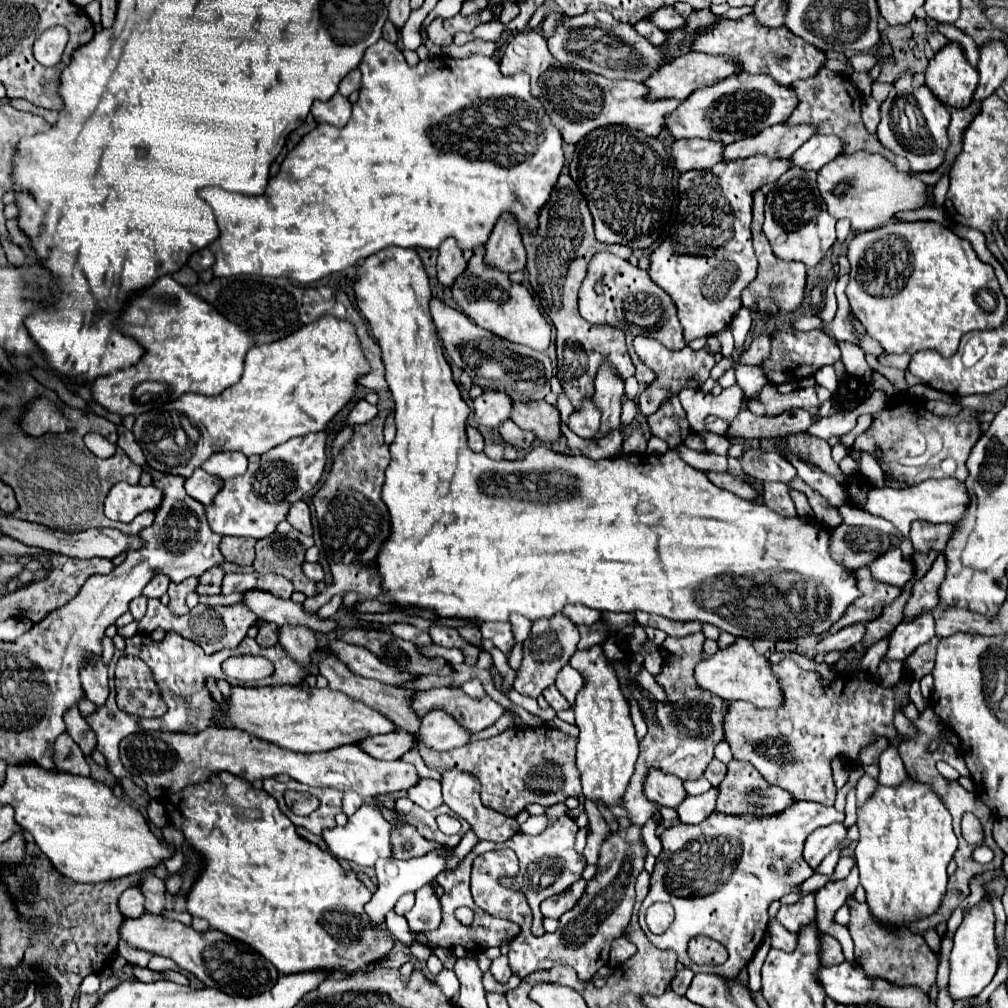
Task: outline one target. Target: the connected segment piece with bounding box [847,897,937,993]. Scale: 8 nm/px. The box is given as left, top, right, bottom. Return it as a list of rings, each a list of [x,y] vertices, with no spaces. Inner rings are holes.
[[[853,897],[847,899],[851,919],[847,923],[847,929],[855,943],[855,963],[863,969],[867,977],[879,977],[887,979],[887,983],[895,985],[913,985],[919,987],[923,993],[929,993],[929,989],[935,983],[937,973],[937,959],[925,939],[917,933],[911,933],[909,927],[903,927],[903,931],[887,931],[887,927],[879,927],[875,919],[871,919],[871,911],[865,903],[857,903]]]

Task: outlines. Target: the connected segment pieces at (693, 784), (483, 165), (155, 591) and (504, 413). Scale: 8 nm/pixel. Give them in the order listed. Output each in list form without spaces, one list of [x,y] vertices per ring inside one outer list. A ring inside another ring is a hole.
[[[704,777],[695,781],[685,781],[683,784],[688,795],[693,796],[701,795],[711,788],[710,782]]]
[[[379,39],[375,45],[371,45],[365,55],[363,63],[359,63],[359,71],[363,75],[361,79],[361,89],[359,89],[359,99],[353,105],[353,117],[345,127],[331,127],[331,125],[317,125],[313,131],[309,131],[293,151],[285,157],[283,165],[277,177],[273,177],[267,185],[265,195],[259,197],[247,197],[247,195],[237,195],[223,191],[219,187],[207,187],[201,191],[201,197],[213,207],[221,237],[213,241],[209,247],[215,255],[215,265],[213,273],[217,277],[231,277],[231,275],[265,275],[265,277],[287,277],[293,279],[294,283],[303,286],[309,286],[331,273],[343,271],[347,267],[357,265],[361,259],[397,245],[397,247],[407,247],[407,249],[437,249],[445,239],[453,237],[459,245],[461,251],[465,249],[475,249],[481,247],[497,219],[503,213],[511,213],[521,229],[527,229],[529,233],[537,233],[539,227],[539,209],[547,203],[551,197],[551,191],[557,183],[557,177],[561,175],[561,169],[565,165],[565,155],[563,155],[563,137],[557,127],[553,127],[551,119],[547,119],[543,105],[539,99],[531,95],[529,87],[529,75],[527,73],[515,73],[515,75],[503,75],[499,69],[499,63],[493,57],[487,55],[471,55],[463,59],[453,59],[447,55],[441,55],[437,59],[425,59],[419,61],[417,67],[409,67],[401,49],[387,39]]]
[[[155,575],[155,579],[151,579],[151,583],[147,583],[147,587],[143,589],[143,595],[145,597],[149,597],[149,599],[157,599],[157,597],[161,597],[163,593],[167,593],[167,585],[169,585],[169,579],[167,579],[167,575]]]
[[[485,391],[473,399],[473,419],[485,427],[499,427],[511,413],[511,397],[499,391]]]

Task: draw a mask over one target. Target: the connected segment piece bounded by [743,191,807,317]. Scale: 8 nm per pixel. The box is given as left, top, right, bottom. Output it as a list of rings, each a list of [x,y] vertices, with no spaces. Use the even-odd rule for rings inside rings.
[[[755,191],[753,195],[753,223],[751,223],[751,231],[753,231],[753,247],[755,247],[755,255],[759,259],[759,273],[755,277],[755,281],[751,281],[747,285],[747,289],[743,291],[743,307],[751,309],[751,311],[759,311],[759,313],[767,313],[767,315],[775,315],[775,317],[783,317],[783,315],[791,315],[803,301],[805,295],[805,279],[807,279],[807,269],[803,263],[787,263],[781,261],[773,255],[771,245],[767,241],[767,237],[763,235],[763,205],[765,205],[765,195],[761,191]]]

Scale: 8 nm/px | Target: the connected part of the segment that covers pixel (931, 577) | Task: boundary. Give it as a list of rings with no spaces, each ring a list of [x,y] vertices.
[[[937,557],[925,577],[917,579],[911,587],[911,597],[903,609],[903,621],[917,619],[923,611],[931,611],[939,603],[937,589],[945,577],[945,559]]]

